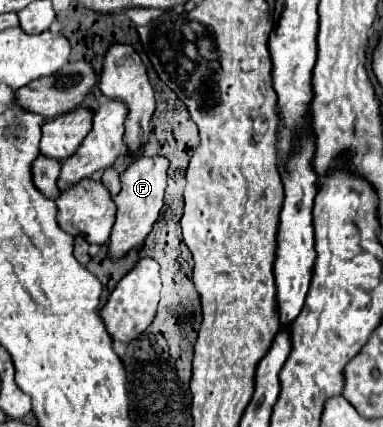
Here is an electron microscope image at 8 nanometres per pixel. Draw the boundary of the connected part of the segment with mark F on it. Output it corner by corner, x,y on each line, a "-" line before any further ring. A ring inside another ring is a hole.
138,156
122,174
122,190
118,196
114,196
114,204
118,208
116,222
110,236
110,258
122,258
130,248
144,242
148,232
152,230
152,224
158,220
158,214
162,210
164,190
166,190
166,178
168,178
168,160
164,156

